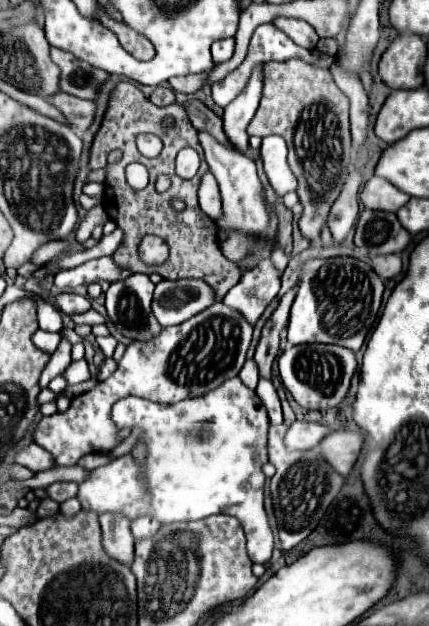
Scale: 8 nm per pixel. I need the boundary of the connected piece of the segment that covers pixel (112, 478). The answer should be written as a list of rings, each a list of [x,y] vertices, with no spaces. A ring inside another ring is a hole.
[[[239,377],[231,381],[223,381],[217,389],[193,397],[183,399],[173,405],[159,405],[139,397],[125,397],[113,405],[113,421],[119,429],[143,429],[143,441],[147,443],[147,461],[141,473],[141,467],[131,455],[123,455],[111,461],[105,467],[91,471],[91,477],[79,485],[77,499],[81,507],[95,513],[125,513],[129,519],[151,515],[161,525],[173,521],[189,521],[189,519],[203,519],[207,515],[233,515],[239,519],[245,537],[247,537],[247,553],[253,563],[267,563],[273,551],[273,531],[269,527],[269,519],[263,507],[263,465],[267,463],[267,429],[269,417],[267,409],[261,399],[255,395],[253,389],[245,387]]]

